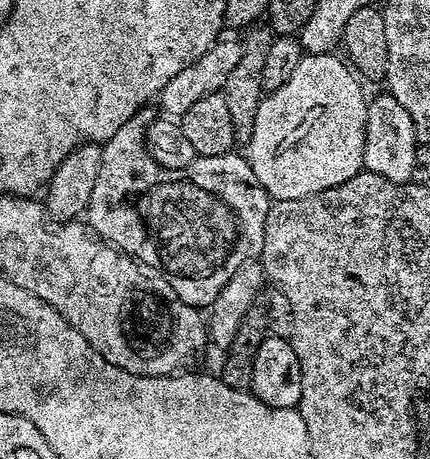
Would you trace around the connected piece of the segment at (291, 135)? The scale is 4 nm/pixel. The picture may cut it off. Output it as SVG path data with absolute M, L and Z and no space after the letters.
M335 53L304 54L293 77L289 77L281 89L259 102L251 140L245 145L245 158L272 200L309 197L313 193L333 189L333 185L341 185L341 181L349 181L349 177L364 170L363 150L369 99L363 96L359 88L360 80L356 72L337 56Z

